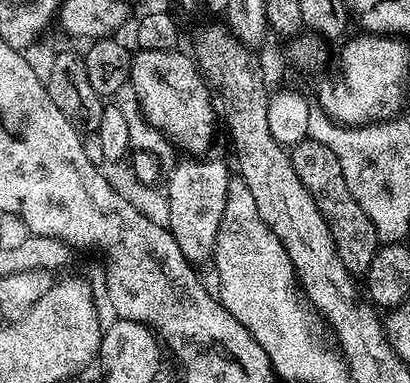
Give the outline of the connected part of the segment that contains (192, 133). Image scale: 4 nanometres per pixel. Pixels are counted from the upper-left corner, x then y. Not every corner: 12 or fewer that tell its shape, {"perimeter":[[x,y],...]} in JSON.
{"perimeter":[[136,50],[129,82],[150,125],[203,155],[217,107],[196,60]]}

